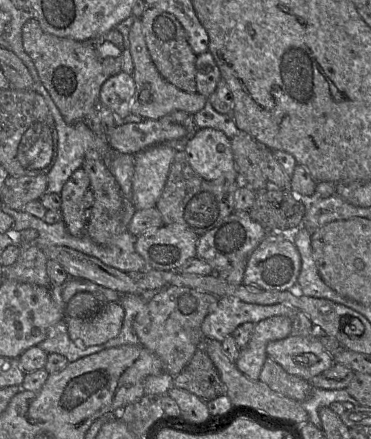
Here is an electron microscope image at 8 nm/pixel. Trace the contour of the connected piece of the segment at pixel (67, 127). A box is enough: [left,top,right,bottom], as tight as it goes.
[46,106,114,194]

